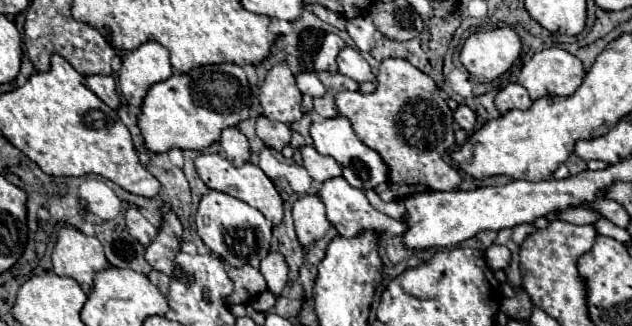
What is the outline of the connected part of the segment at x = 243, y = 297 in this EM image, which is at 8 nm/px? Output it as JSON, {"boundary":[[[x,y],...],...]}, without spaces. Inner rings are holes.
{"boundary":[[[225,264],[227,272],[229,272],[229,278],[233,280],[235,284],[235,290],[233,290],[233,296],[229,298],[231,304],[247,304],[251,302],[259,292],[267,290],[267,284],[265,284],[265,278],[261,276],[259,270],[251,268],[251,266],[243,266],[243,268],[231,268],[229,264]]]}

